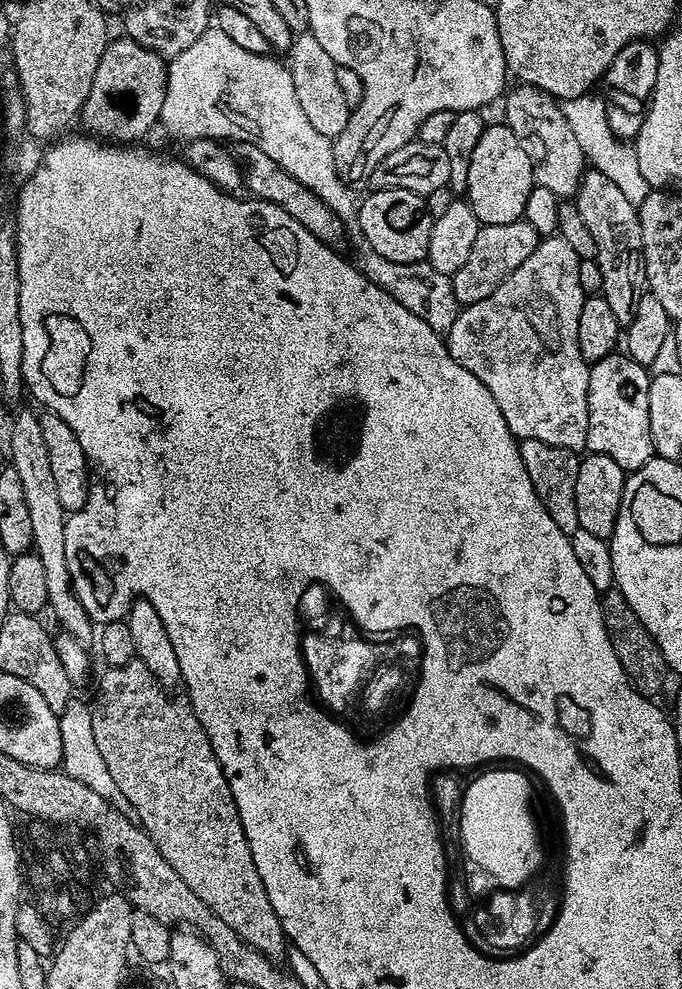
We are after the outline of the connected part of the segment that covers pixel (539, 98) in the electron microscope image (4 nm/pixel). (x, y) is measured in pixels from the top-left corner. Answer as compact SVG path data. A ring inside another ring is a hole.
M516 86L510 92L502 100L502 120L514 130L514 138L518 138L522 150L526 150L526 158L530 158L535 187L544 188L557 198L575 197L586 171L586 161L582 146L578 146L578 138L574 138L574 130L570 130L566 122L563 107L537 88Z

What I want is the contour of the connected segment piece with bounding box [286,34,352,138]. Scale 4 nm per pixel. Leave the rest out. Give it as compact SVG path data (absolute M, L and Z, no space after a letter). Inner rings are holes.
M300 34L292 41L292 47L286 53L286 63L290 70L290 78L294 78L294 91L298 93L298 103L306 113L318 134L334 138L346 130L346 122L352 109L348 107L346 98L338 86L338 66L330 54L318 43L318 38L310 34Z

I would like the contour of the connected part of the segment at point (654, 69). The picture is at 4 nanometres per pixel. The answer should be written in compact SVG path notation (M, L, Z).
M647 39L632 40L622 46L622 50L618 50L614 62L610 62L610 66L604 71L602 95L608 105L606 118L610 122L610 130L614 130L614 134L625 142L631 141L638 130L642 130L642 122L654 94L654 82L658 82L659 61L660 54L655 43Z

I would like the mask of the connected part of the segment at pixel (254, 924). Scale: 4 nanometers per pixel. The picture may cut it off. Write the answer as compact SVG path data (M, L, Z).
M132 659L125 665L117 668L108 666L104 670L105 672L100 676L100 685L96 688L96 702L94 701L91 705L94 737L99 753L102 754L103 761L106 762L106 767L110 770L115 784L123 794L126 794L127 800L134 804L140 819L140 827L154 842L154 846L158 846L162 858L166 858L166 862L170 862L170 866L174 866L178 878L182 878L182 882L186 882L186 886L190 886L190 890L194 890L194 894L198 894L198 898L202 898L202 902L206 902L206 906L210 906L212 913L218 918L222 918L222 922L226 922L226 926L230 926L230 930L234 930L234 934L238 934L238 938L242 942L254 946L254 950L258 950L266 958L277 962L283 961L286 956L286 937L278 922L278 914L274 914L274 906L270 906L270 898L266 898L266 886L262 886L262 878L258 878L258 866L254 866L254 854L250 854L250 842L246 842L246 834L242 830L234 794L230 794L230 786L226 782L222 766L210 746L210 738L206 734L206 730L202 730L202 722L198 722L198 718L194 714L192 705L188 703L187 699L180 697L179 700L178 697L172 696L176 694L170 694L169 689L165 688L163 684L157 684L154 674L140 660Z

